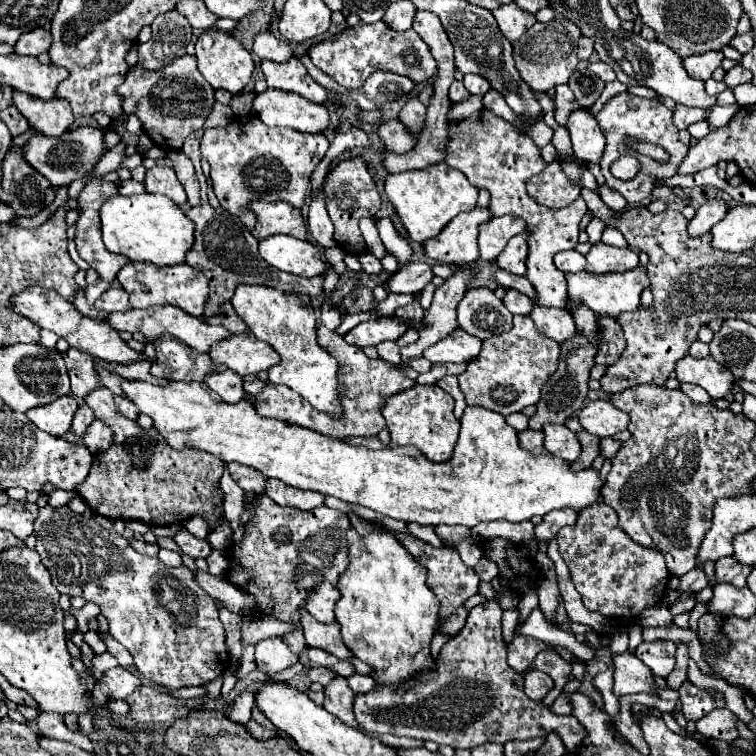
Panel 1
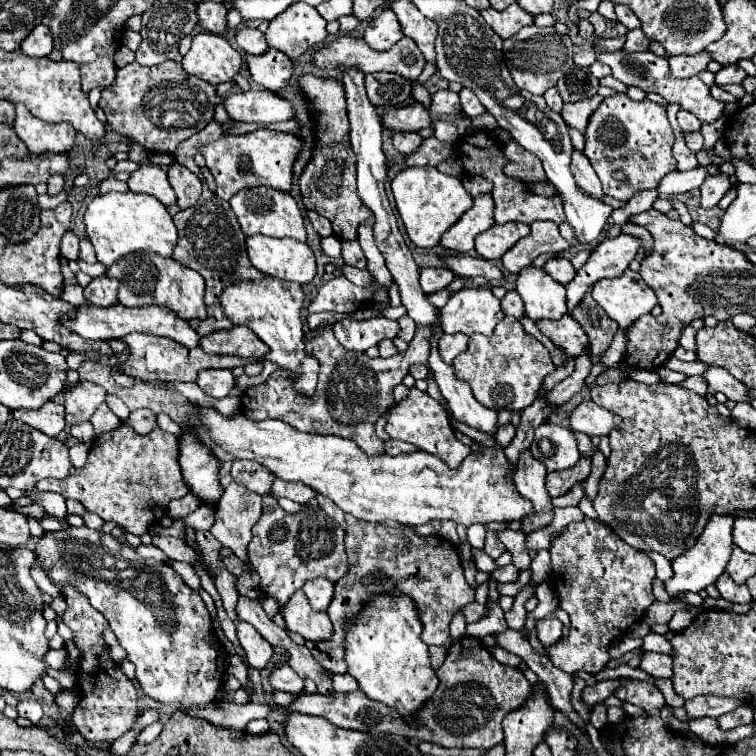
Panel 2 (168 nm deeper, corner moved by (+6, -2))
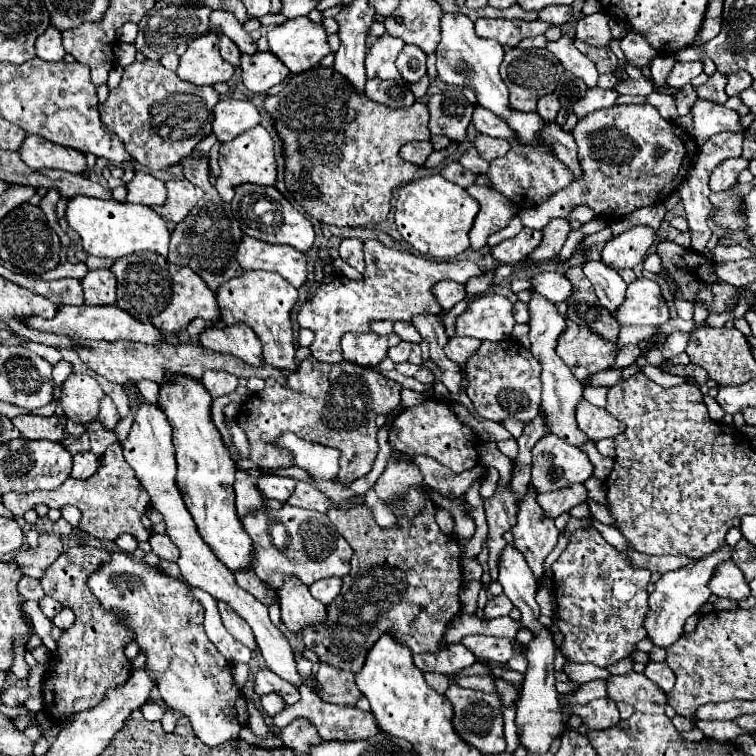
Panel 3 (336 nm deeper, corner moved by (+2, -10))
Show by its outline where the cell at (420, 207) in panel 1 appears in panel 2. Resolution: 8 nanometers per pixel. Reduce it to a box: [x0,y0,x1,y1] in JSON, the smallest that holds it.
[392,168,472,248]

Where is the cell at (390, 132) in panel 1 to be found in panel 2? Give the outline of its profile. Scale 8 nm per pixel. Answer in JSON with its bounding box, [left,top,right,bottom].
[392,132,422,156]

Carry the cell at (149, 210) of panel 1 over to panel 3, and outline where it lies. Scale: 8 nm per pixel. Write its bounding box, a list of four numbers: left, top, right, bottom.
[66,196,170,260]

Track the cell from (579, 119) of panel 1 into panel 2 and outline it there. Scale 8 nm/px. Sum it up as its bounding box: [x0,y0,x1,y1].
[560,94,602,134]

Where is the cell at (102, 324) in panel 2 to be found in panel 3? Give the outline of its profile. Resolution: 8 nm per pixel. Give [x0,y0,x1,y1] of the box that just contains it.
[26,304,164,344]

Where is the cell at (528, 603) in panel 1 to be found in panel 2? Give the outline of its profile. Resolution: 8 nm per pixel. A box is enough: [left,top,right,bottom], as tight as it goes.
[530,550,552,586]

